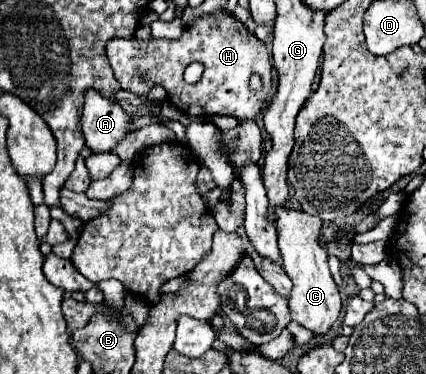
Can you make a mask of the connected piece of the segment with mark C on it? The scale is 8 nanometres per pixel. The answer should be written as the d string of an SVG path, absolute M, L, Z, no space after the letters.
M276 208L276 230L278 230L278 248L282 254L282 268L292 278L294 288L288 300L290 316L298 324L306 326L314 334L326 334L336 322L342 310L342 298L338 286L332 280L328 268L328 250L320 244L324 222L316 216L308 216L300 210Z

